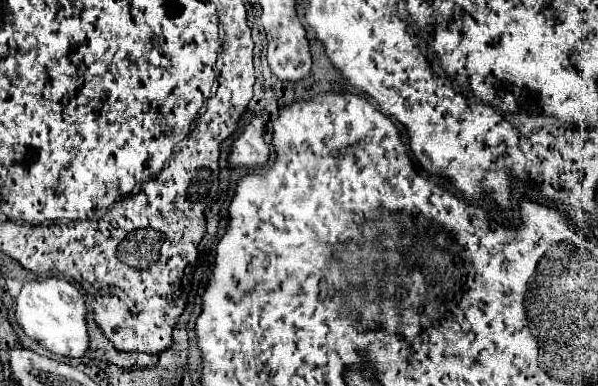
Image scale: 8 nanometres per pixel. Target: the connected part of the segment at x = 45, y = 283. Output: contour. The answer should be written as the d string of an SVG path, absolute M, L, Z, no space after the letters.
M45 278L25 282L21 294L17 298L17 324L23 332L39 342L45 350L51 350L65 358L83 358L89 350L89 334L85 320L85 298L81 290L77 290L65 278Z

